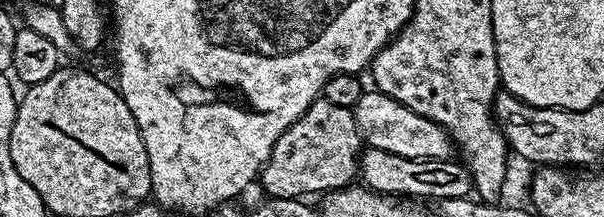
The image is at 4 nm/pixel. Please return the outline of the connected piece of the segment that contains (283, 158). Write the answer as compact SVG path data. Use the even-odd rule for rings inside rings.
M319 96L296 123L276 139L272 155L260 174L260 186L271 197L305 198L305 193L325 195L332 189L347 188L359 176L364 142L356 127L353 109L336 107ZM354 177L354 178L353 178Z

